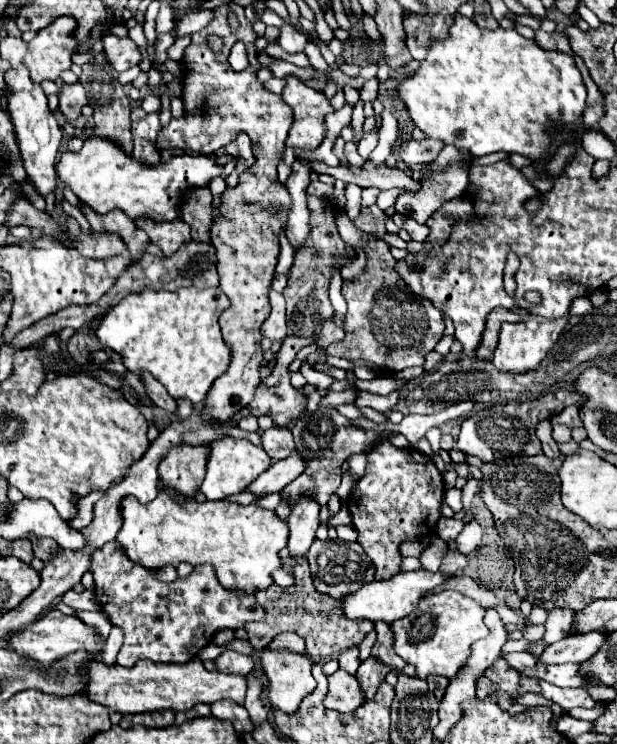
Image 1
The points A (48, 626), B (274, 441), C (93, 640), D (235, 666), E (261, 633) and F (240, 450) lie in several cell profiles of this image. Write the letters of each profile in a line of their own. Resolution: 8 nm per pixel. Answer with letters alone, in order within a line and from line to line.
A C
B
D
E
F

